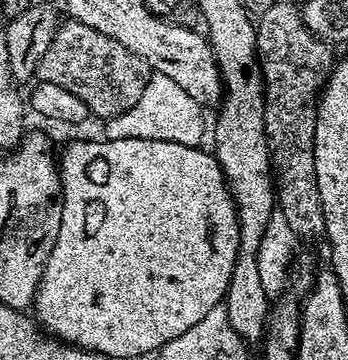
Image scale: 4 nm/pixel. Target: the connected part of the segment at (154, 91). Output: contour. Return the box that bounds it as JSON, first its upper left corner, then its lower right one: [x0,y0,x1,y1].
[104,73,207,146]

